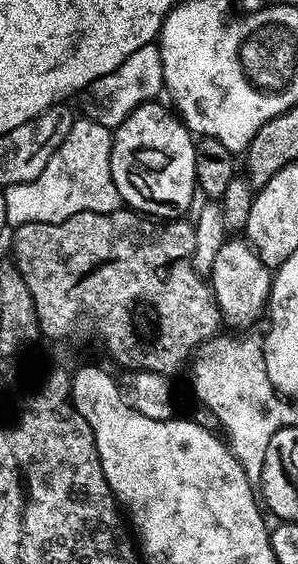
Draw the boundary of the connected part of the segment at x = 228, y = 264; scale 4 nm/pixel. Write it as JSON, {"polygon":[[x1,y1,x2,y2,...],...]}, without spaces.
{"polygon":[[228,238,224,246,216,250,216,262,212,262,208,283,218,304,218,313,227,325,250,328,261,316,263,319,270,302,272,272,260,259,258,251,245,239]]}

